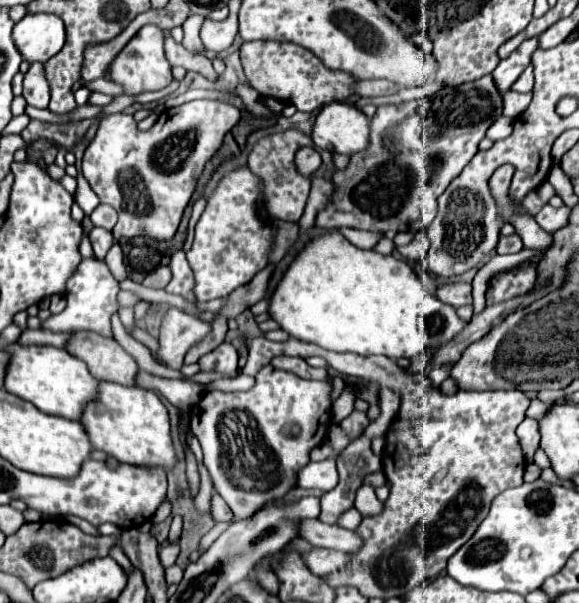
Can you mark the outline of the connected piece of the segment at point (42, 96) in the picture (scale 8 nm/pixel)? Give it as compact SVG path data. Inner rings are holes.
M35 62L35 64L31 64L31 68L25 74L23 98L27 100L29 106L47 108L49 96L51 96L51 86L49 86L47 76L45 76L45 64Z

